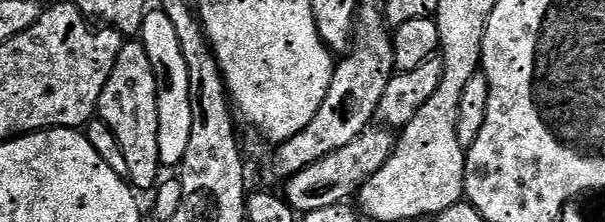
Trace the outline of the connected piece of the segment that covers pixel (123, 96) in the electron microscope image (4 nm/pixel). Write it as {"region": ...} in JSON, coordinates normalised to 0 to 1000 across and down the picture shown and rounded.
{"region":[[[213,176],[202,198],[197,248],[190,266],[190,302],[170,392],[170,428],[160,468],[165,541],[183,572],[190,626],[197,626],[197,662],[203,662],[203,698],[210,716],[212,820],[221,856],[251,856],[261,829],[260,775],[269,761],[263,716],[263,464],[260,459],[260,342],[250,302],[250,266],[243,266],[243,230],[231,180]]]}

